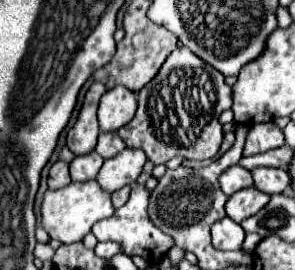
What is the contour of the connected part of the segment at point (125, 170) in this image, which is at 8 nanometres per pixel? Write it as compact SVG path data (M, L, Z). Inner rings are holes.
M126 148L118 156L108 158L104 162L104 166L100 168L100 174L98 174L96 180L102 186L102 190L116 192L122 186L128 186L128 184L138 180L144 162L146 162L146 154L142 150Z

